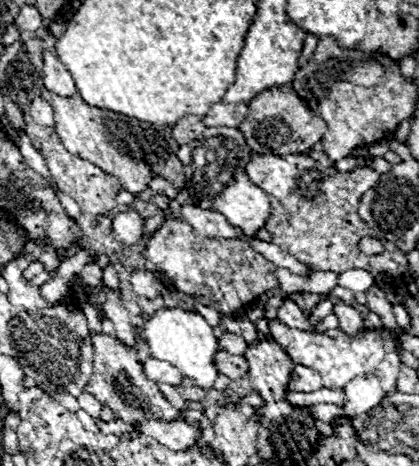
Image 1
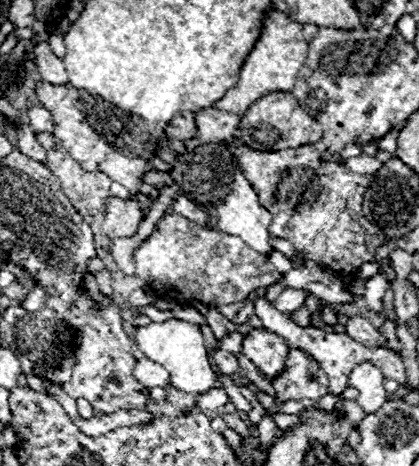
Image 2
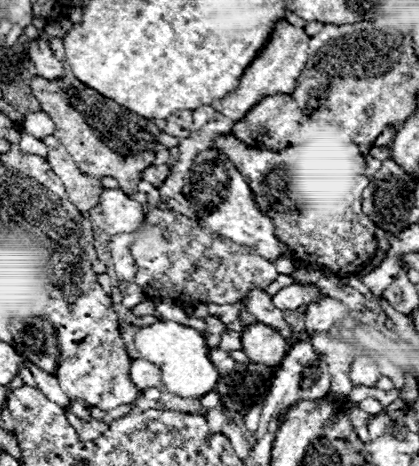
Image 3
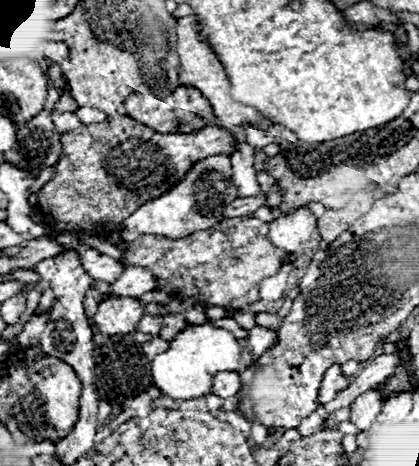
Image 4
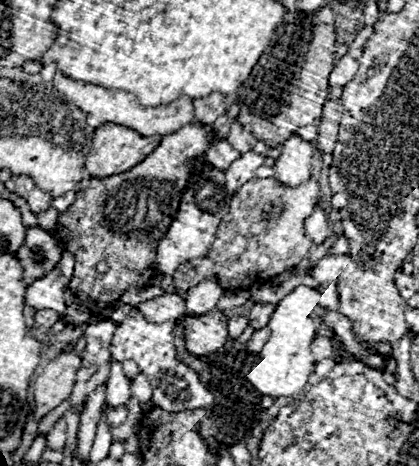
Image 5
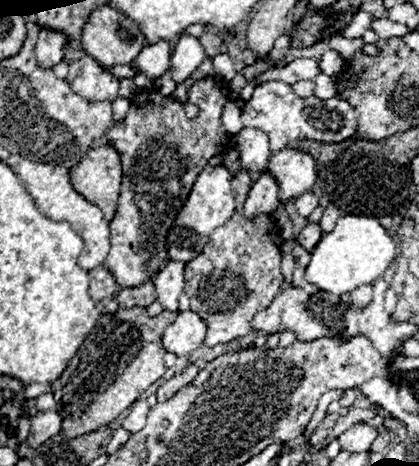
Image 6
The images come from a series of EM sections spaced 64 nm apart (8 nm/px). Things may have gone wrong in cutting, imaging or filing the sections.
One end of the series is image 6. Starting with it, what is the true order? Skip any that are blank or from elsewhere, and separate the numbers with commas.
6, 5, 4, 3, 2, 1

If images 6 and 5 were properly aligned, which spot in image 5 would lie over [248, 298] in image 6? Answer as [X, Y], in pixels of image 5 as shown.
[292, 228]

